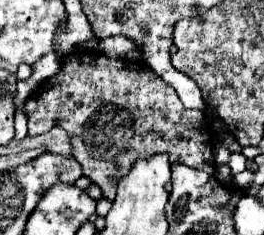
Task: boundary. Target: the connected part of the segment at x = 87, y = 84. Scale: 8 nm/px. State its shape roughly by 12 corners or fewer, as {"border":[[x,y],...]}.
{"border":[[78,51],[28,97],[110,201],[140,157],[216,171],[204,113],[146,63]]}

